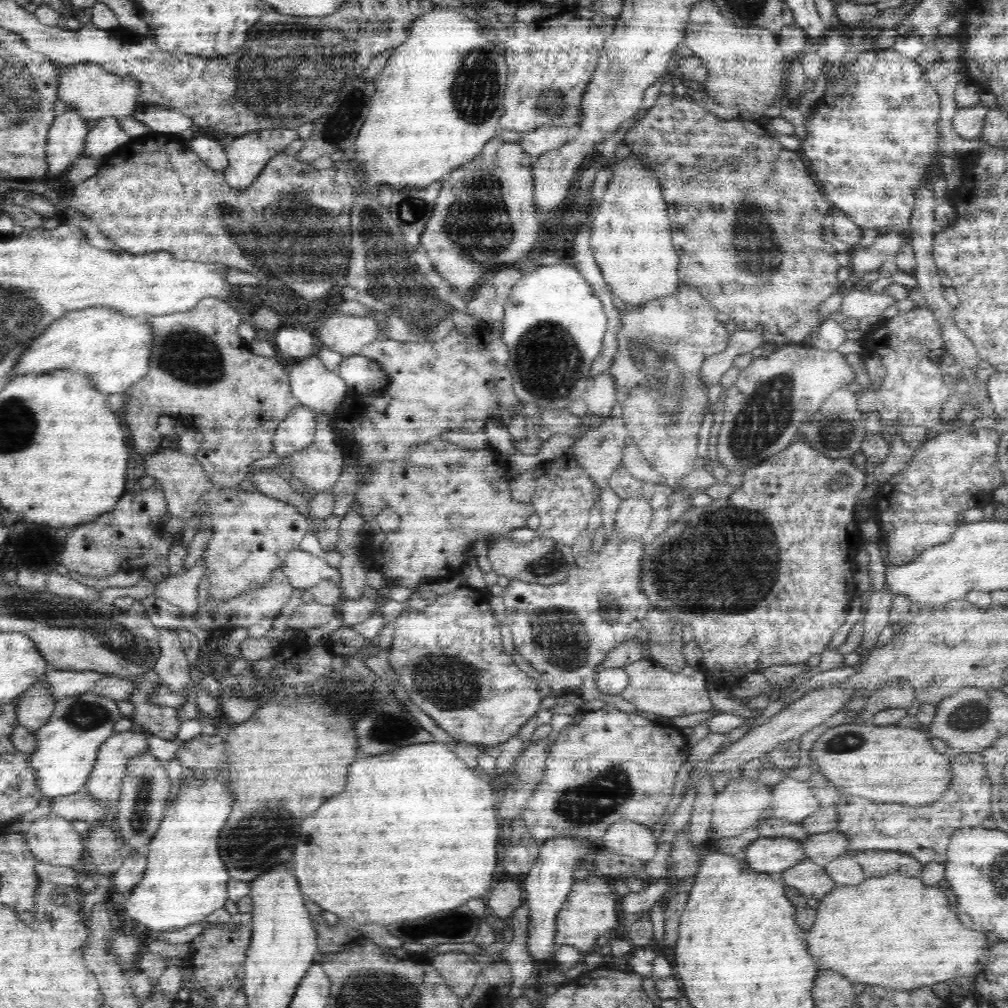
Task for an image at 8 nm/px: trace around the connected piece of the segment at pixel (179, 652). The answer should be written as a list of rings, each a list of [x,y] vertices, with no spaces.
[[[161,629],[158,632],[158,642],[160,656],[152,670],[169,689],[190,693],[191,665],[177,633],[172,629]]]

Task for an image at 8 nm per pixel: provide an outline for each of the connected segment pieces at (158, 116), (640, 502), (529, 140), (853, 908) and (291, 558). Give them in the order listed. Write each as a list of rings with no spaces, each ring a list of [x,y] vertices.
[[[138,106],[131,116],[139,124],[146,124],[153,132],[172,134],[175,137],[179,132],[190,129],[193,124],[190,117],[165,106]]]
[[[644,497],[621,499],[615,514],[614,531],[618,532],[623,540],[630,542],[632,536],[640,536],[651,528],[651,519],[652,507],[648,499]]]
[[[548,127],[536,128],[536,130],[520,133],[517,140],[524,152],[530,156],[540,156],[548,151],[560,148],[570,136],[576,136],[580,128],[570,127]]]
[[[899,872],[868,877],[857,885],[837,885],[819,900],[818,916],[808,932],[808,952],[822,962],[822,970],[832,968],[850,982],[894,990],[909,991],[930,987],[957,976],[975,976],[987,963],[988,938],[982,931],[962,926],[954,910],[956,906],[946,900],[942,886],[924,886],[920,878],[904,876]]]
[[[304,550],[290,552],[286,556],[282,570],[296,590],[309,590],[324,579],[332,579],[339,584],[341,580],[338,569],[331,568],[324,559]]]

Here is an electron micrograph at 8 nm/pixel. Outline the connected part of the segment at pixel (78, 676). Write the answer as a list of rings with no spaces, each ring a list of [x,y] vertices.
[[[52,670],[45,675],[45,684],[49,686],[49,691],[54,700],[62,700],[74,695],[82,695],[93,688],[93,684],[98,682],[105,674],[98,672],[81,671],[62,671]]]

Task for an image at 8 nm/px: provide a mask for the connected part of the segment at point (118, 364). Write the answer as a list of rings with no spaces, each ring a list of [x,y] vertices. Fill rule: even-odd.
[[[86,308],[86,310],[76,310],[64,314],[64,318],[56,320],[50,324],[36,340],[34,344],[20,356],[12,376],[16,374],[28,374],[28,372],[52,372],[52,370],[78,370],[80,374],[86,374],[94,388],[102,394],[124,394],[134,382],[146,376],[148,372],[148,360],[150,360],[150,346],[152,346],[152,330],[150,326],[142,320],[138,322],[136,318],[128,318],[122,314],[112,312],[110,308]]]

